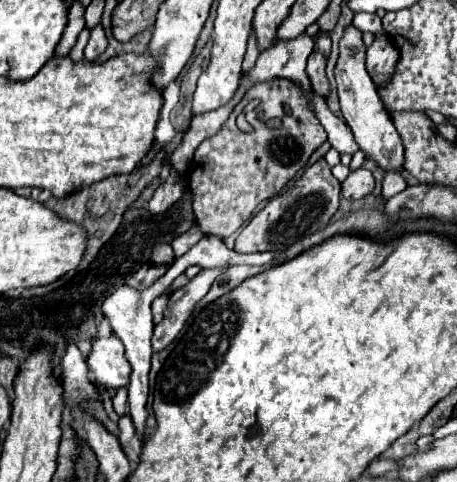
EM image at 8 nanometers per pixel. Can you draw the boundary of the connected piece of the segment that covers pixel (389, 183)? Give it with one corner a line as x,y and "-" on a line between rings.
388,170
384,174
384,180
382,180
382,196
388,200
390,196
394,196
396,192
402,192
406,188
406,180
404,180
404,174
400,170

